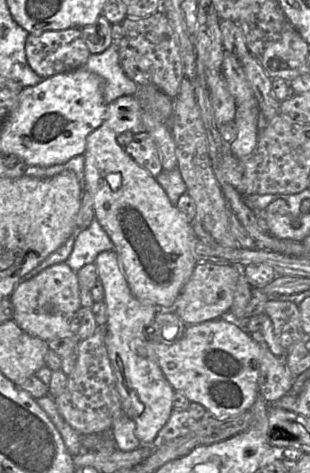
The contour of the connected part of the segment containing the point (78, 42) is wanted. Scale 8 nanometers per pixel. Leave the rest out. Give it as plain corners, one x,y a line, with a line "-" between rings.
80,28
28,33
25,52
30,67
42,79
84,67
90,55

